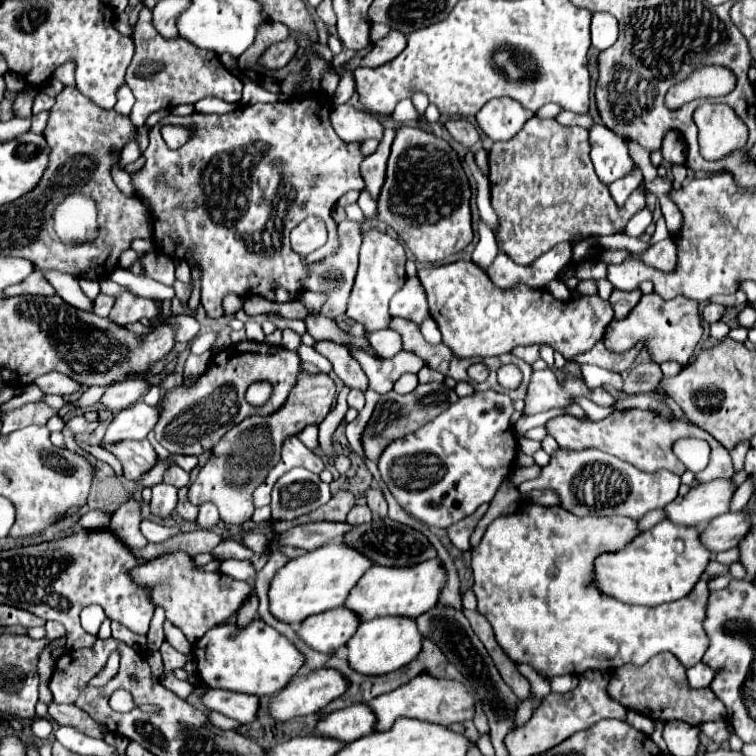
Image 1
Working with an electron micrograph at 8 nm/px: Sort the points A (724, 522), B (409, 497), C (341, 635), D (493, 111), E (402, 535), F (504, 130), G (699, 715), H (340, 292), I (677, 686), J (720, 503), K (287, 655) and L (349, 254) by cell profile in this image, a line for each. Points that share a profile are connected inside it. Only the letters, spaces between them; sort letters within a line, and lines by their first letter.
A
B
C
D F
E
G I
H L
J
K

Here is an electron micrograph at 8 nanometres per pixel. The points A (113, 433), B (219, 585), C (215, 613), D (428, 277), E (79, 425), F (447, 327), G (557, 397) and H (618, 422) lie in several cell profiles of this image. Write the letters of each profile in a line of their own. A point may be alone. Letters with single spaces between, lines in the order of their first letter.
A
B C
D F
E
G
H

